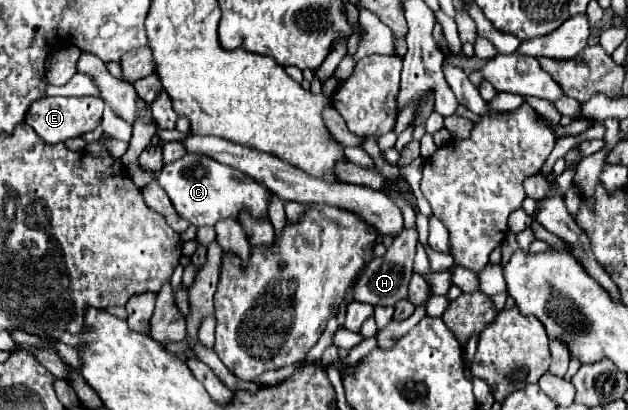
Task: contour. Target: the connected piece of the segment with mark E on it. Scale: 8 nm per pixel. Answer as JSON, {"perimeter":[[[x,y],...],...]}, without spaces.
{"perimeter":[[[43,97],[31,105],[25,121],[45,143],[63,143],[71,137],[81,137],[83,133],[97,129],[103,109],[105,105],[101,97]]]}

